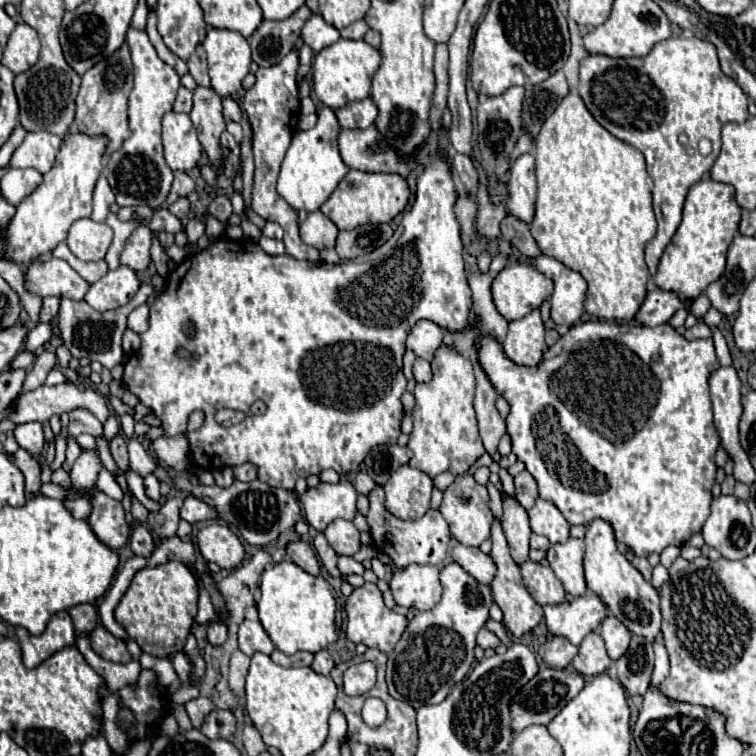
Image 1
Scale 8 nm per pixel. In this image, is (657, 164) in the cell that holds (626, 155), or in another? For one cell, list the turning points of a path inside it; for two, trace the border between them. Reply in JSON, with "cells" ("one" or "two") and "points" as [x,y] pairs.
{"cells":"two","points":[[578,92],[592,117],[602,127],[605,127],[614,137],[621,139],[624,143],[636,147],[644,155],[648,175],[653,181],[653,206]]}

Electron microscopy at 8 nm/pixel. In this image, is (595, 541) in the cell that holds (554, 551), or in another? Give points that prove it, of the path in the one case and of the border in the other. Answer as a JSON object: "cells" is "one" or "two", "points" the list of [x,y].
{"cells":"two","points":[[584,539],[585,553],[583,558],[583,566],[586,578],[586,585],[588,586],[589,592]]}

